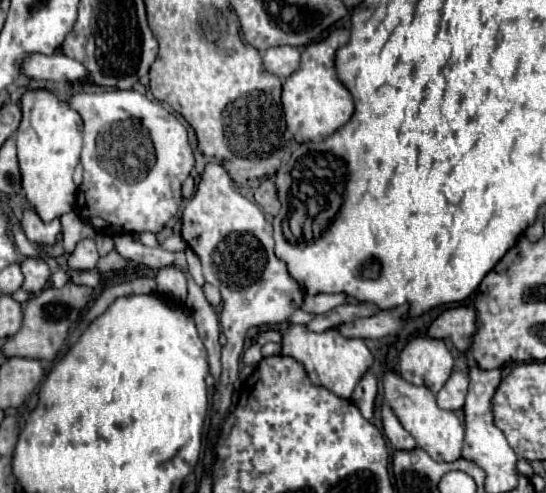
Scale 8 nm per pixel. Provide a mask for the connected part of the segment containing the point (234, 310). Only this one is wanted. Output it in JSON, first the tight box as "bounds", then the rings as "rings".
{"bounds":[181,162,305,426],"rings":[[[209,162],[205,166],[197,190],[183,210],[181,222],[181,236],[187,246],[199,256],[205,280],[217,286],[223,296],[219,322],[221,332],[227,338],[227,346],[223,346],[221,352],[223,374],[219,390],[213,398],[211,412],[211,424],[221,426],[231,406],[233,384],[239,378],[239,358],[245,348],[247,328],[261,324],[285,324],[293,310],[301,306],[305,292],[287,274],[287,266],[279,258],[275,258],[271,224],[267,222],[263,210],[233,188],[231,178],[221,164]]]}

